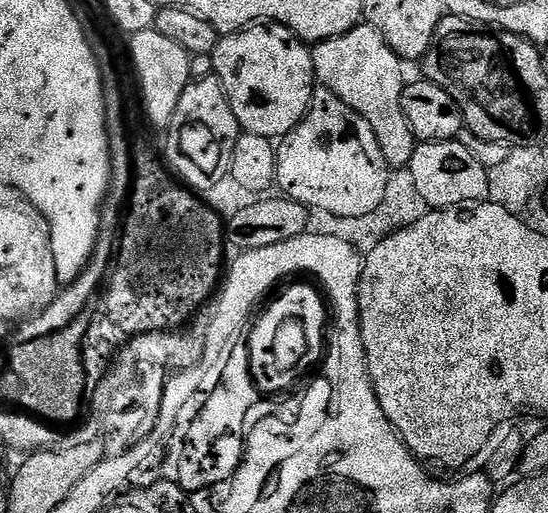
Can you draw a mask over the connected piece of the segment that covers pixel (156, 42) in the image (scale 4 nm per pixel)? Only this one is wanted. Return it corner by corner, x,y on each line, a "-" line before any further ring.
155,29
144,30
128,39
129,50
133,53
133,66
137,69
137,82
141,85
141,98
145,101
145,114
153,126
168,128
175,116
175,108
179,104
179,96
191,81
189,77
189,59
191,55
179,44
167,40
167,36
159,36

